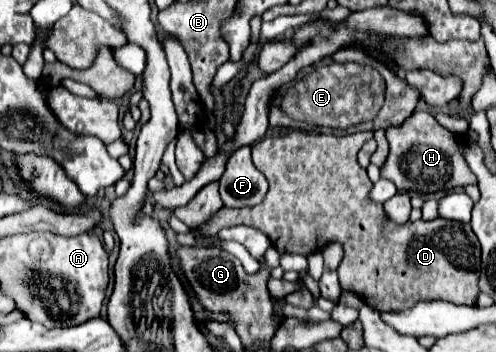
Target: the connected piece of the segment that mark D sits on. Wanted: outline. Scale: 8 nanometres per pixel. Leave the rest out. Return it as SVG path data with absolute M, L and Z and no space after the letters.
M288 130L282 136L266 136L252 146L252 160L270 182L268 194L262 204L248 208L220 208L208 224L196 228L206 236L216 236L218 230L246 224L262 230L280 254L312 254L318 246L340 242L344 260L340 262L338 276L344 290L358 294L368 306L378 312L398 312L400 298L448 298L454 304L476 304L478 276L480 276L480 244L470 224L434 218L430 222L416 220L406 224L392 224L380 202L370 200L372 182L364 168L358 164L358 152L372 138L372 132L356 132L350 136L326 136L316 132Z

